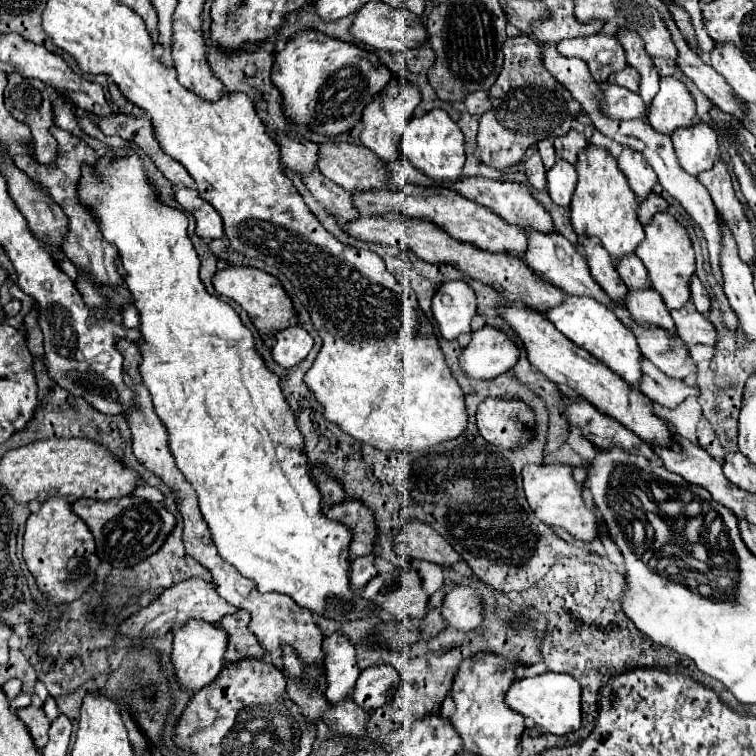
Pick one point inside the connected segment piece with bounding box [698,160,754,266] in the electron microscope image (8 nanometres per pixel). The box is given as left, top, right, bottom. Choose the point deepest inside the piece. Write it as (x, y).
(717, 180)

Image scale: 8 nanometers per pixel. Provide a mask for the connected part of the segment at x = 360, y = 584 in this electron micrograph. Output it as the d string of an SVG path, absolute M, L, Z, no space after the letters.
M368 554L362 558L352 560L352 570L350 570L350 584L354 590L364 588L370 578L374 578L378 572L374 568L374 558L376 554Z

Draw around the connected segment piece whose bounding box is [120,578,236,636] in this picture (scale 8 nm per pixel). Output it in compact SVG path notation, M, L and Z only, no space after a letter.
M190 578L186 582L178 582L174 586L170 586L170 590L164 590L160 594L160 598L156 598L150 606L142 608L138 614L126 618L122 624L120 624L120 634L128 634L128 636L138 636L142 632L142 628L152 622L154 618L158 618L160 614L172 614L176 618L176 622L180 624L186 624L188 618L202 618L206 622L220 622L224 616L228 614L234 614L236 608L230 606L230 602L226 602L224 598L218 596L218 592L214 590L214 584L212 582L206 582L202 578Z

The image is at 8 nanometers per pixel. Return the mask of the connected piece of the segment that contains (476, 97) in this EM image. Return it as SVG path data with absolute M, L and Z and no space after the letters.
M482 90L482 92L474 92L466 98L466 110L472 114L472 116L480 116L484 114L486 110L490 110L490 98L488 98L488 90Z

